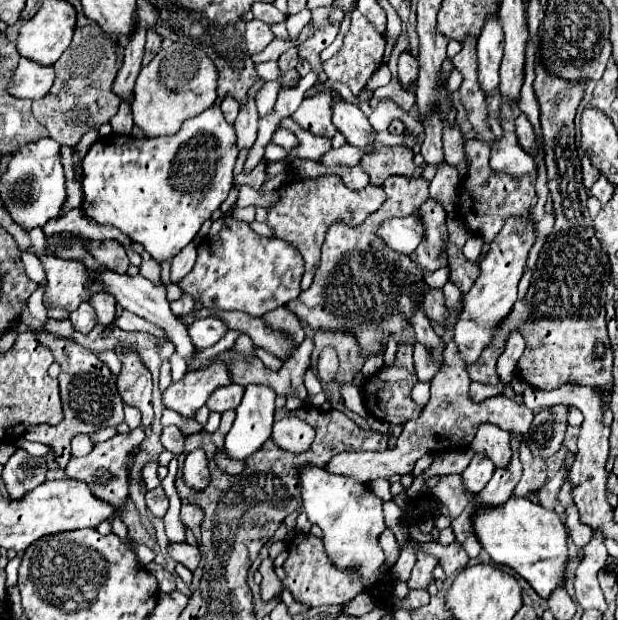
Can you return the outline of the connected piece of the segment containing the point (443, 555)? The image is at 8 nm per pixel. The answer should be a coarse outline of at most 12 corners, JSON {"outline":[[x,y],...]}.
{"outline":[[424,543],[446,575],[464,569],[470,561],[458,543]]}

